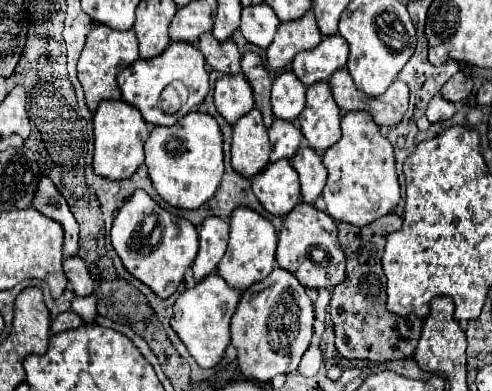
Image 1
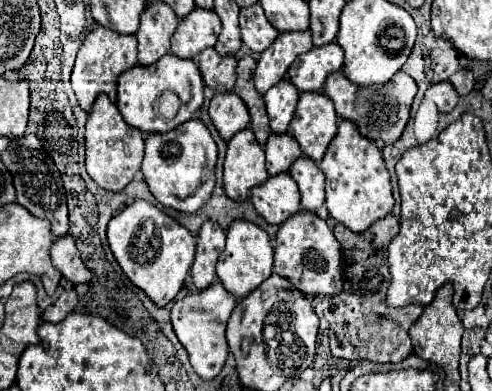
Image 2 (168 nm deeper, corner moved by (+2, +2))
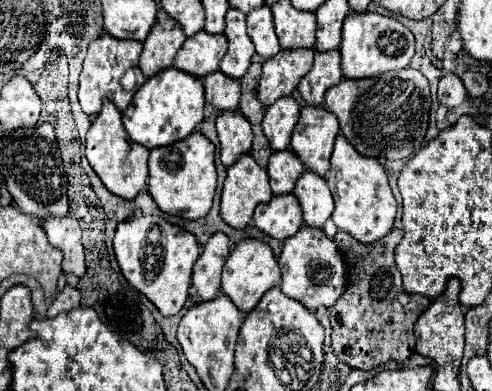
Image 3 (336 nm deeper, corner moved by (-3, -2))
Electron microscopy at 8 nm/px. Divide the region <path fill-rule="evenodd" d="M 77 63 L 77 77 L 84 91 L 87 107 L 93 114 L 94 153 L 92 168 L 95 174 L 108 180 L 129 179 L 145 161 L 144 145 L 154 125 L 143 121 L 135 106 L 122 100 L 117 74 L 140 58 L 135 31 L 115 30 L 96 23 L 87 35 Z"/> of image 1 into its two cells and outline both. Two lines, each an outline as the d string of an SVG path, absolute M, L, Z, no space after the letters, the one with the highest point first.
M96 23L87 35L80 55L76 66L77 77L85 93L85 101L89 110L95 113L103 100L121 100L121 90L116 76L140 58L135 31L132 29L115 30L105 24Z
M103 100L93 114L94 153L92 168L95 174L108 180L129 179L145 161L144 145L154 125L143 121L135 106L121 100Z

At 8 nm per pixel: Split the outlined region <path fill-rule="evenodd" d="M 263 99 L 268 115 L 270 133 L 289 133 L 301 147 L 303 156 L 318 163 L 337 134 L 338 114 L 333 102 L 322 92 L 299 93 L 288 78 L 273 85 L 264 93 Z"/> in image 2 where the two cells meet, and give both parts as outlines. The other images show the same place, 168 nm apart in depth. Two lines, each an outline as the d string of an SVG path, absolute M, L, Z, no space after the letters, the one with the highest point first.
M288 78L273 85L264 93L263 99L268 115L270 133L284 134L295 114L300 93Z
M322 92L300 93L288 133L297 140L303 156L318 163L337 134L338 114Z

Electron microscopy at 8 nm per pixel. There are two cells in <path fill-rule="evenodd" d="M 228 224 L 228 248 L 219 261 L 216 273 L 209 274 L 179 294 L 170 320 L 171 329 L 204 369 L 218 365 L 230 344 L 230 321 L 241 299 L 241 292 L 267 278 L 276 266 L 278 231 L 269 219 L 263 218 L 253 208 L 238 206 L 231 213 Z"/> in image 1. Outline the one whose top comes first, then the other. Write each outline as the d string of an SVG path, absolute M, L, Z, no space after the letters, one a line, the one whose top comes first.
M238 206L228 219L230 225L230 239L223 258L219 261L216 273L223 277L231 288L240 292L249 286L264 280L276 266L276 246L278 231L269 219L248 206Z
M211 273L209 276L197 281L192 288L186 289L179 294L179 298L174 302L174 313L170 320L170 326L177 336L179 336L181 342L187 346L189 354L195 358L194 360L197 361L197 364L201 368L212 369L212 367L218 365L222 360L226 352L225 349L230 344L230 321L235 309L237 309L242 293L235 290L235 288L231 288L219 273Z

